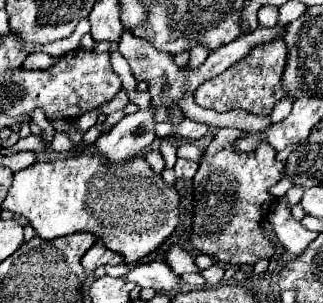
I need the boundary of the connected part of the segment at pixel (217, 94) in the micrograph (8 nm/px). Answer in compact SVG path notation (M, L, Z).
M283 39L273 41L271 45L263 45L263 49L255 49L255 53L247 57L247 61L239 61L239 65L233 65L231 69L227 69L227 73L221 73L199 85L195 91L195 103L199 107L215 109L219 113L241 107L257 115L269 115L275 103L279 103L281 99L295 101L295 97L291 97L281 83L285 65L287 65L287 45Z

